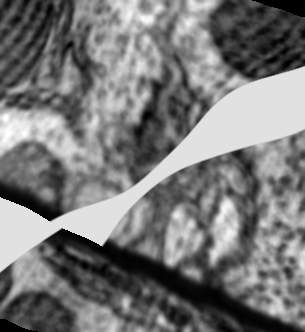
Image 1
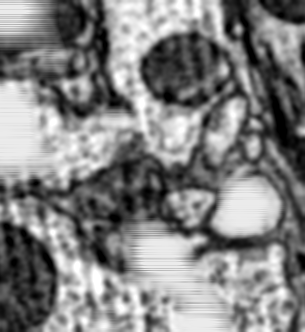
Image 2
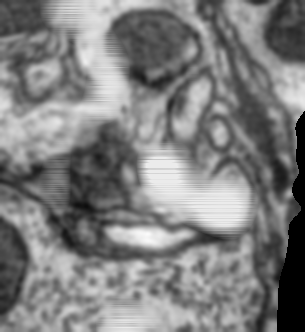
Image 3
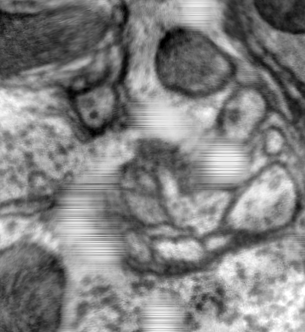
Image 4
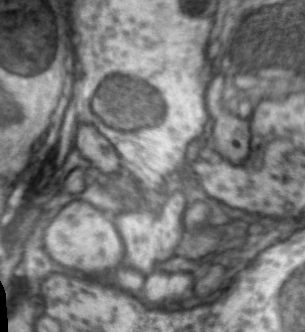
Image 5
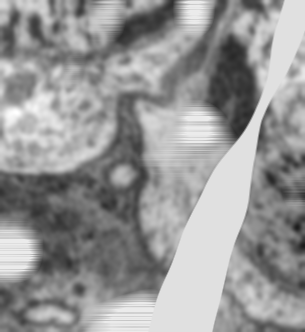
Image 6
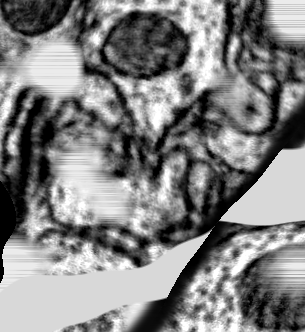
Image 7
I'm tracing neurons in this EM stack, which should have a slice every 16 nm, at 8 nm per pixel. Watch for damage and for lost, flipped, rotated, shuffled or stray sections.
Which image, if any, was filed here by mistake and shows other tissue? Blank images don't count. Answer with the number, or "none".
6

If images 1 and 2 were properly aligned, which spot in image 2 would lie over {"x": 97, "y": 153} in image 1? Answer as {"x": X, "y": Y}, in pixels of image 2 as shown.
{"x": 139, "y": 127}

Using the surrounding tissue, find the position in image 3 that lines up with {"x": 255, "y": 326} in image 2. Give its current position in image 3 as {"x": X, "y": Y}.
{"x": 229, "y": 316}

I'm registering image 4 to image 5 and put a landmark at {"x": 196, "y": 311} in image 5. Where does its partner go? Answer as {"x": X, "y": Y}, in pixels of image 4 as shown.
{"x": 153, "y": 276}

